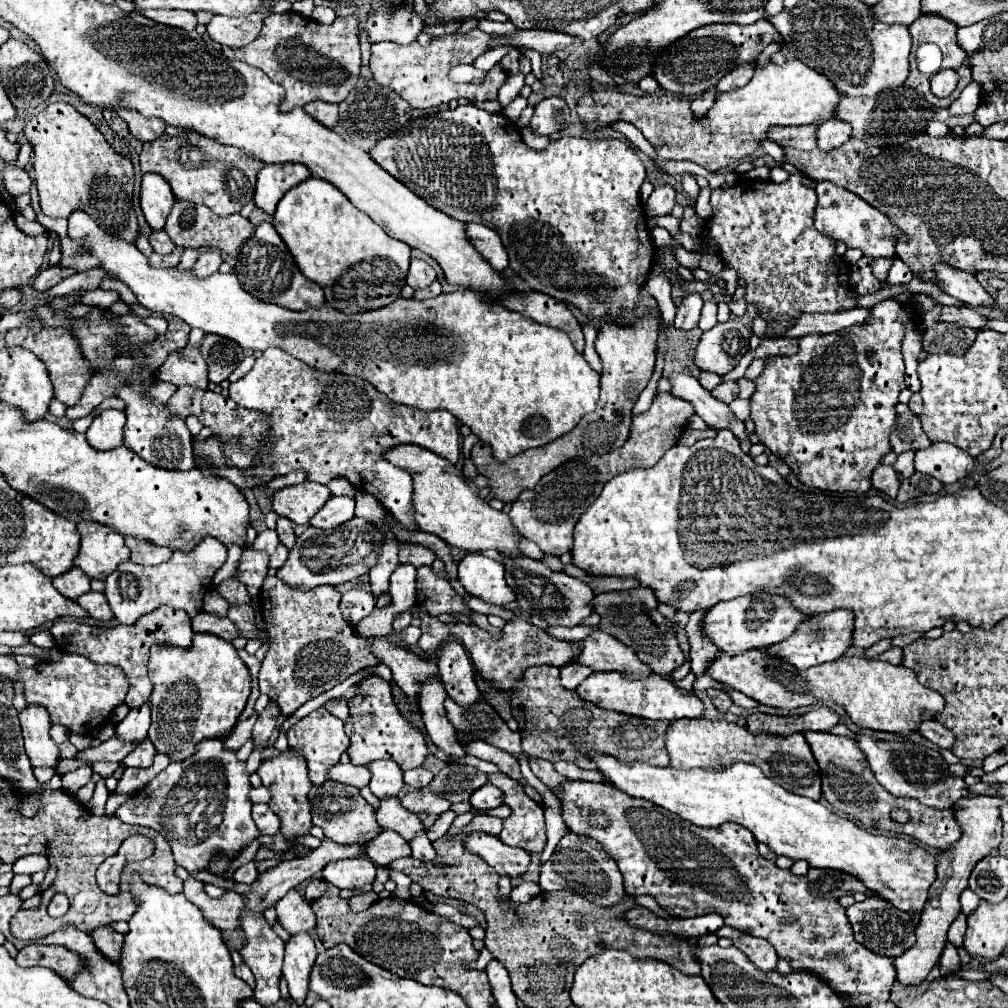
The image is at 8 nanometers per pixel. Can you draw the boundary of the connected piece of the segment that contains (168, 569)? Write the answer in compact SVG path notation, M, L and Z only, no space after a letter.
M205 538L195 550L191 552L179 552L173 550L171 560L159 564L159 566L139 566L135 562L123 562L119 568L107 576L105 580L105 596L111 602L111 608L115 612L115 618L119 624L135 624L141 616L153 612L159 606L173 606L185 610L191 618L201 612L203 596L211 588L213 574L225 564L227 560L227 548L215 540Z

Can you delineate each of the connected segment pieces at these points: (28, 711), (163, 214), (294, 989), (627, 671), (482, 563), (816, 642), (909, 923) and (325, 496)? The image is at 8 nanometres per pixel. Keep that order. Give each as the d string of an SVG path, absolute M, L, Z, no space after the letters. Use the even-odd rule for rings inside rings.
M27 704L25 710L19 712L25 750L33 766L57 766L59 762L59 748L49 736L51 720L49 712L43 706Z
M145 174L141 184L141 208L153 230L161 230L175 204L169 184L159 174Z
M305 932L291 936L285 946L285 960L283 960L283 976L289 982L289 994L295 1004L303 1006L309 994L309 974L315 964L317 950L313 938Z
M601 630L591 632L583 640L579 662L595 672L621 672L623 676L631 676L635 680L653 674L653 670L645 662L641 662L629 646L621 644Z
M467 554L459 562L459 580L467 594L487 604L505 606L515 600L515 592L505 582L503 564L483 554Z
M831 610L831 612L809 616L807 620L803 620L797 626L797 630L787 640L775 644L773 648L767 648L767 652L771 656L785 660L787 664L795 666L797 670L807 670L807 668L817 666L817 664L833 662L833 660L841 658L843 652L851 646L853 620L855 620L855 616L851 610Z
M867 896L863 902L855 902L853 906L849 906L847 918L853 926L855 940L881 956L897 958L899 954L903 954L907 948L911 948L915 944L913 918L909 914L901 912L899 908L895 908L893 904L879 900L879 896Z
M303 482L295 486L285 486L273 494L273 510L289 518L295 524L307 524L311 516L315 516L323 504L331 498L331 492L323 484Z

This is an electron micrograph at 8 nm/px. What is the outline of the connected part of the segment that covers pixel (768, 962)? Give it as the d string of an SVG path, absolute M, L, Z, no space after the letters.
M723 926L717 930L717 936L719 938L731 938L733 940L733 946L737 946L759 970L763 972L771 972L775 970L777 966L777 956L775 956L775 950L771 948L771 944L767 944L767 940L763 938L753 938L753 936L747 936L739 930L733 930L731 926Z

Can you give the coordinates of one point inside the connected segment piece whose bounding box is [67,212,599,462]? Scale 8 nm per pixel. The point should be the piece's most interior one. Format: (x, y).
(518, 385)

